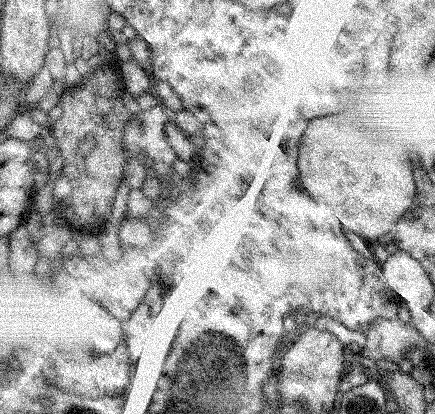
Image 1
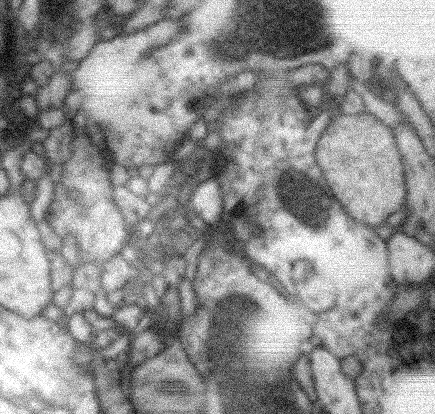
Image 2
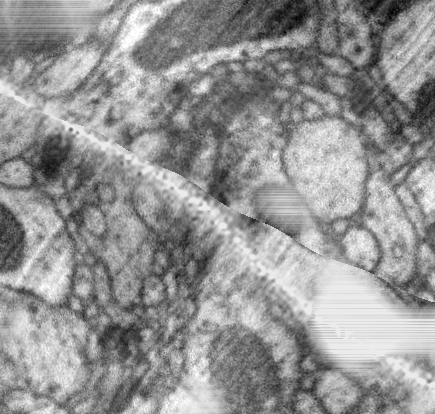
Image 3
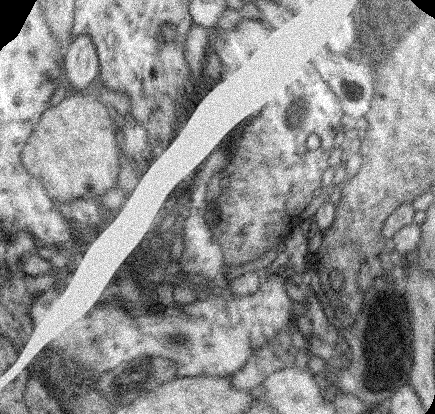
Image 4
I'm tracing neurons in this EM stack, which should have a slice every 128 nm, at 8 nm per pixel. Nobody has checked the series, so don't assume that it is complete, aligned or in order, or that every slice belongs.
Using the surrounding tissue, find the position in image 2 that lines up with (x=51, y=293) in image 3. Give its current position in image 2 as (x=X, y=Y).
(x=13, y=299)

